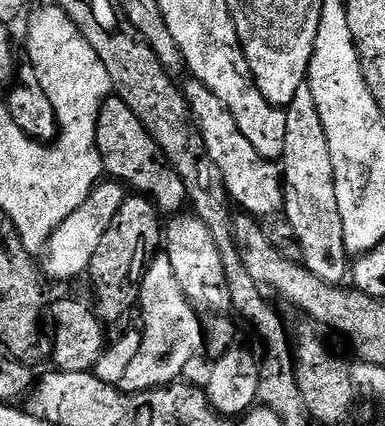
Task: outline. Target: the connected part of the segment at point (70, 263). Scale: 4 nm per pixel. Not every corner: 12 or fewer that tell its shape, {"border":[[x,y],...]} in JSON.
{"border":[[98,184],[43,250],[48,280],[88,274],[126,190]]}

